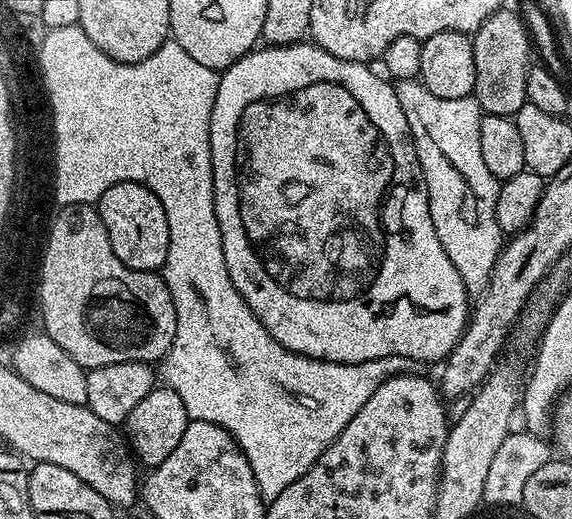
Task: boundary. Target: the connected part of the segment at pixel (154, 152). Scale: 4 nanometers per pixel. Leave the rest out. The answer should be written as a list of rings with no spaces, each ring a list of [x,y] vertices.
[[[77,24],[51,28],[50,33],[44,38],[40,56],[45,65],[50,96],[53,97],[54,112],[57,112],[58,196],[61,196],[62,201],[75,201],[76,203],[93,205],[104,194],[104,190],[108,186],[112,186],[116,182],[136,182],[143,184],[145,188],[152,190],[152,194],[156,194],[156,198],[160,198],[160,202],[166,211],[168,230],[170,231],[168,258],[166,265],[160,270],[160,275],[165,280],[168,290],[172,294],[172,302],[176,306],[176,338],[173,346],[170,347],[170,351],[161,361],[161,379],[163,376],[166,379],[163,381],[180,396],[190,420],[203,420],[204,422],[219,424],[221,428],[234,435],[234,441],[242,447],[242,452],[252,466],[252,474],[256,478],[256,486],[260,490],[263,501],[269,502],[280,498],[280,494],[284,490],[288,490],[288,486],[292,486],[292,482],[296,482],[296,478],[303,476],[318,461],[320,454],[324,454],[324,450],[328,450],[328,446],[332,446],[332,442],[336,442],[336,438],[342,433],[344,426],[348,426],[348,422],[352,422],[352,418],[356,418],[360,406],[364,406],[364,402],[368,402],[368,398],[372,398],[372,394],[376,394],[376,390],[382,383],[388,378],[411,371],[411,361],[405,360],[403,356],[387,356],[385,360],[341,364],[327,360],[314,360],[311,356],[301,356],[288,351],[283,344],[276,342],[276,338],[272,338],[272,334],[268,334],[268,330],[258,321],[256,314],[248,306],[248,302],[244,302],[240,290],[236,290],[236,286],[226,269],[222,235],[220,234],[220,226],[216,222],[214,175],[212,174],[212,154],[210,153],[210,119],[212,118],[214,99],[220,79],[219,73],[215,69],[204,66],[201,62],[196,62],[196,58],[191,58],[188,50],[184,50],[184,46],[180,46],[172,38],[165,40],[160,46],[160,50],[156,50],[156,54],[144,58],[144,62],[121,64],[112,58],[108,58],[108,54],[104,54],[104,50],[97,48],[88,38],[88,34],[84,34],[84,30],[79,28]]]

